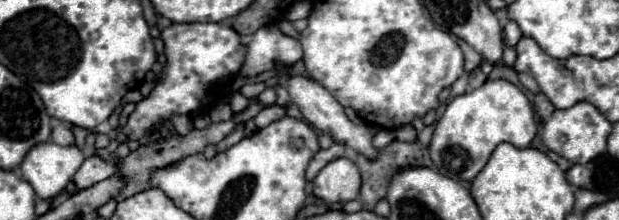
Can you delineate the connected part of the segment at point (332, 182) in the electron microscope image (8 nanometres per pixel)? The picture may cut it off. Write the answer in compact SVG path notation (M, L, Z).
M339 157L337 161L331 161L313 179L313 195L329 203L333 201L347 203L357 199L359 187L361 187L359 169L347 157Z

